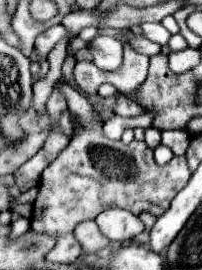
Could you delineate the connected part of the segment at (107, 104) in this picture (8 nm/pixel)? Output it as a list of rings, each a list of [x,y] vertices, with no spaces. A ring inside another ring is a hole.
[[[108,97],[108,99],[102,99],[102,101],[100,101],[102,109],[98,109],[96,113],[98,113],[98,117],[100,117],[102,123],[104,123],[108,117],[114,117],[114,105],[116,105],[116,101],[118,101],[118,97]]]

